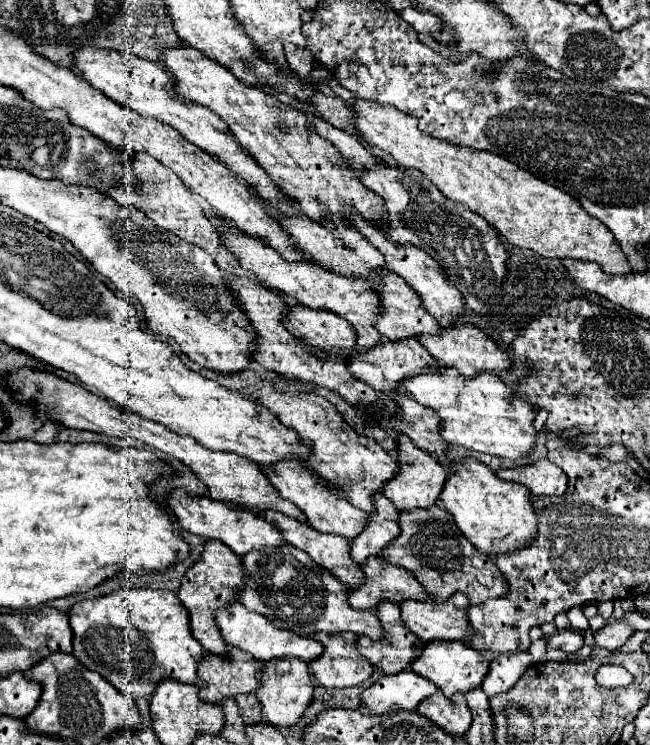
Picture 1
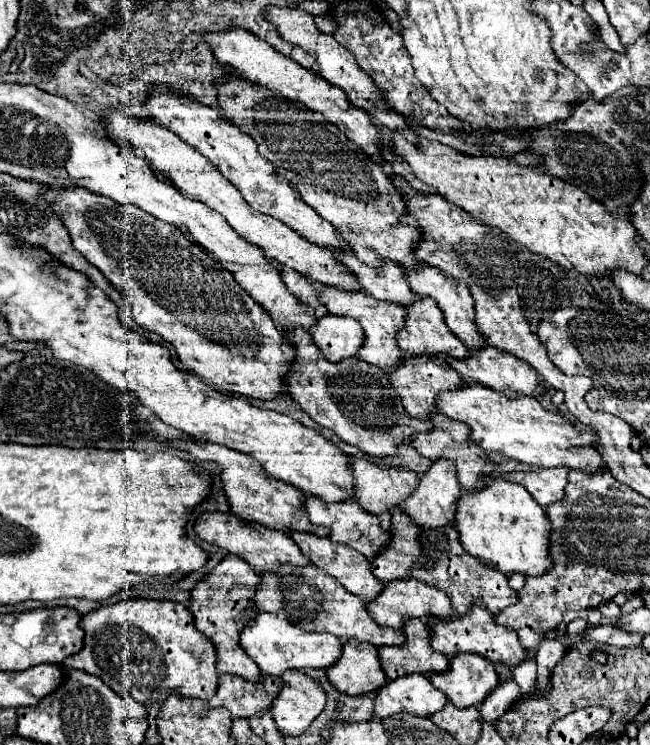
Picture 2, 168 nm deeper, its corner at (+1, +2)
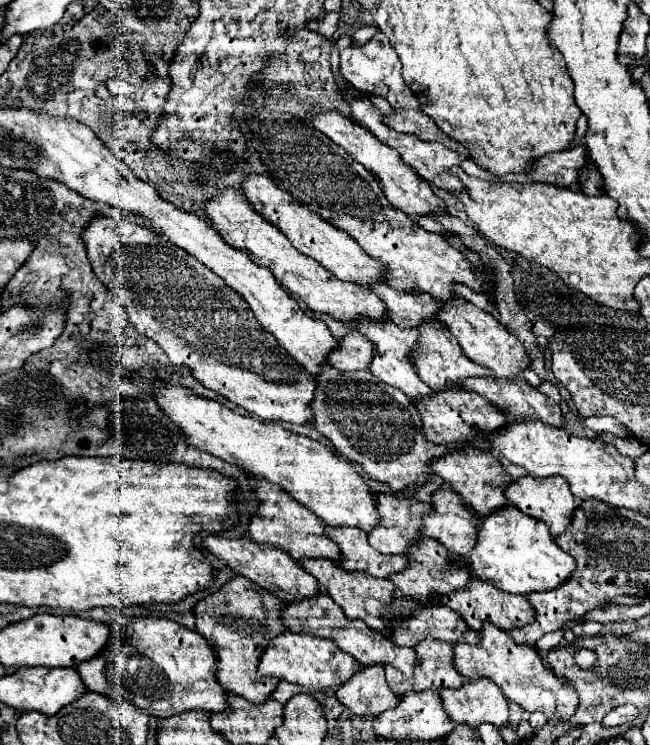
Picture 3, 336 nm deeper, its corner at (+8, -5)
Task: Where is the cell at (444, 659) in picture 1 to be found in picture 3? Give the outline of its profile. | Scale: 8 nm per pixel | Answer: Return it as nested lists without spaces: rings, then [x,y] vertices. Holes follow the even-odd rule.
[[[489,679],[469,681],[461,689],[443,689],[441,699],[445,711],[455,723],[471,727],[491,723],[501,727],[509,721],[507,697]]]

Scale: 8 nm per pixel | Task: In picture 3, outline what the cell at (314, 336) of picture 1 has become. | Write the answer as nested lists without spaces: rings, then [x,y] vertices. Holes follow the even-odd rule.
[[[351,331],[341,339],[341,349],[335,349],[327,357],[329,365],[339,371],[369,369],[373,359],[373,343],[359,331]]]

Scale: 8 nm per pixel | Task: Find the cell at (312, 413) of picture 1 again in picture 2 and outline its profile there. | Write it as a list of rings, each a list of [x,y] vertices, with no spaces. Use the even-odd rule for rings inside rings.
[[[346,456],[350,462],[350,470],[354,476],[354,500],[368,510],[370,514],[376,514],[380,520],[380,526],[388,530],[390,526],[390,508],[398,506],[418,484],[418,474],[414,470],[396,468],[396,466],[384,466],[376,464],[366,456]]]

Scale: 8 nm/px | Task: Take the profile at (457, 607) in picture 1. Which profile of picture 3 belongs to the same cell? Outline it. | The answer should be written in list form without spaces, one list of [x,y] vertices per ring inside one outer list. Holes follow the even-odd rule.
[[[489,623],[483,625],[479,643],[455,645],[455,665],[465,679],[471,679],[471,681],[481,677],[491,679],[493,683],[501,687],[507,699],[515,701],[521,709],[529,713],[541,711],[545,713],[547,719],[569,721],[569,717],[577,711],[577,705],[579,705],[577,691],[569,683],[565,683],[561,677],[557,677],[547,665],[543,665],[543,659],[537,653],[537,649],[531,645],[515,643],[509,637],[509,633],[497,629],[495,625],[489,625]]]

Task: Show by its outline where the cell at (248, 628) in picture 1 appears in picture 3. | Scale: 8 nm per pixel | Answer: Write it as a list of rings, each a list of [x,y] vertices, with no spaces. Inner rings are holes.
[[[285,631],[279,637],[279,647],[271,645],[265,649],[261,661],[259,661],[259,675],[275,675],[281,679],[287,679],[289,683],[303,685],[303,687],[341,687],[343,681],[349,681],[353,673],[357,673],[361,665],[357,659],[353,659],[349,653],[341,651],[333,641],[321,639],[309,633],[291,633]]]

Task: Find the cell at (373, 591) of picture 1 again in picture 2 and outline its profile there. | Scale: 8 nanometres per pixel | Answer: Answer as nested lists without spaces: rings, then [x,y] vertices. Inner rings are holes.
[[[402,578],[398,582],[386,582],[384,590],[378,594],[376,600],[368,604],[368,614],[380,624],[390,628],[402,628],[402,624],[408,618],[426,618],[426,616],[438,616],[438,618],[454,618],[458,612],[450,608],[450,600],[442,590],[436,590],[424,582],[418,582],[416,578]]]

